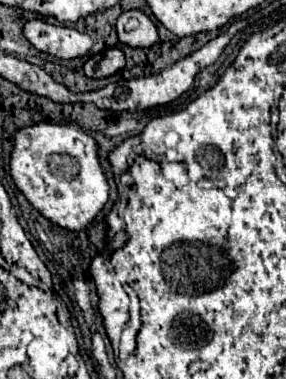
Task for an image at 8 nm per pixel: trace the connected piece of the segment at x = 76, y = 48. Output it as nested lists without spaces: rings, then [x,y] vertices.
[[[28,20],[24,24],[24,36],[36,50],[62,60],[84,56],[92,48],[92,38],[88,34],[46,20]]]

